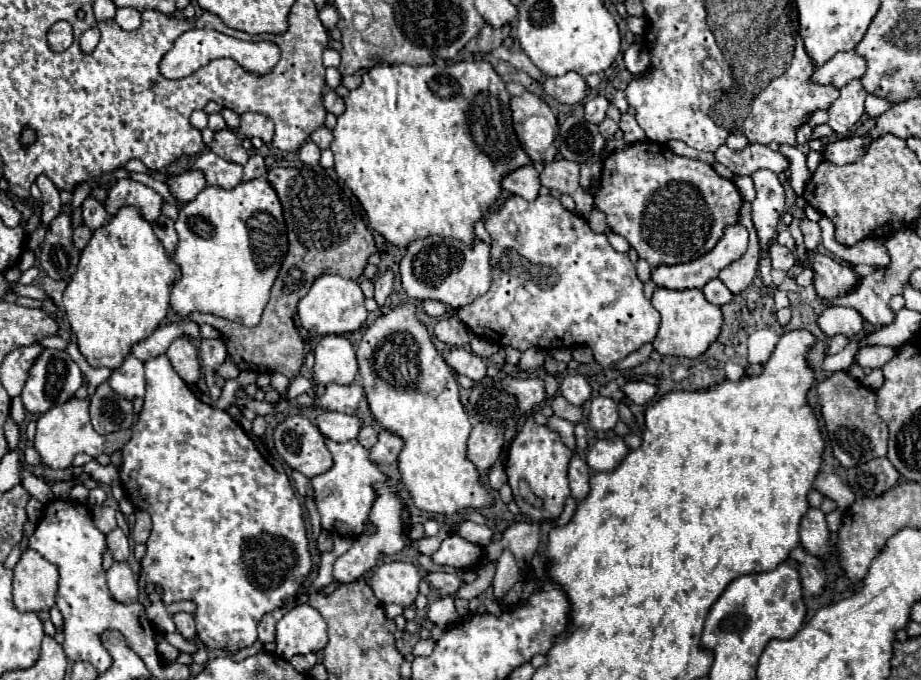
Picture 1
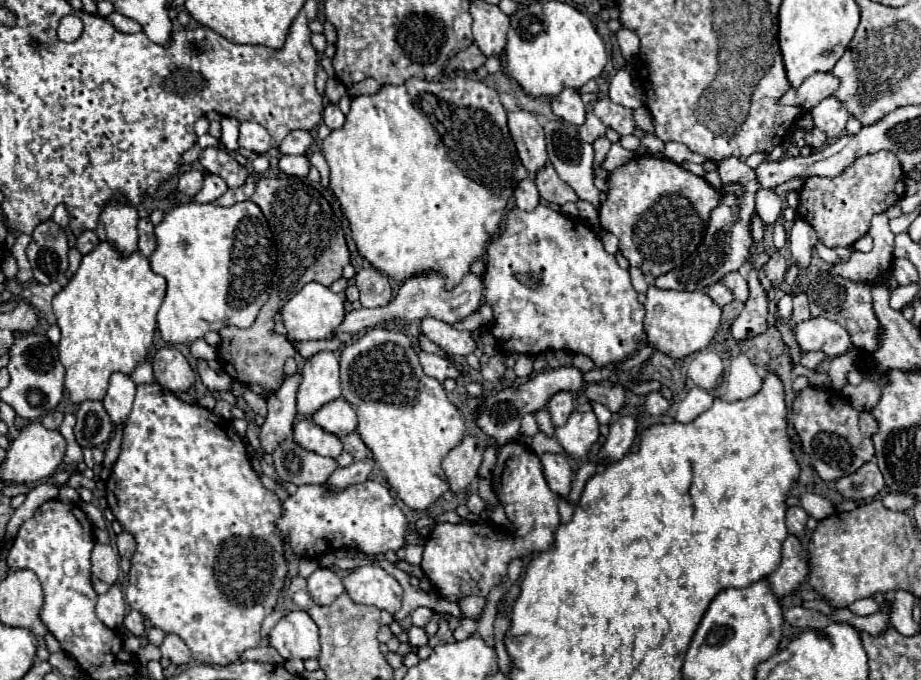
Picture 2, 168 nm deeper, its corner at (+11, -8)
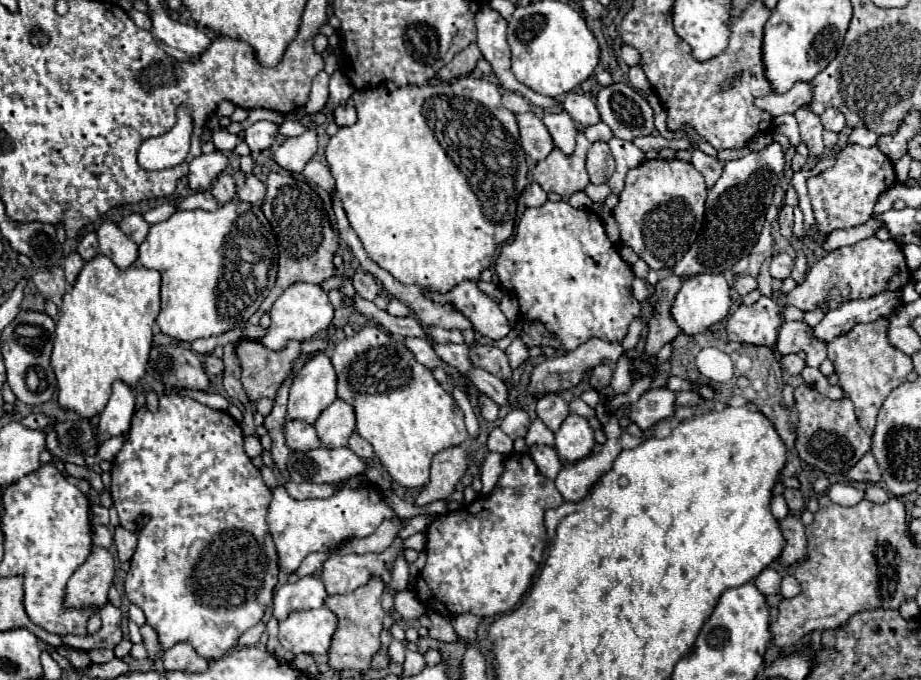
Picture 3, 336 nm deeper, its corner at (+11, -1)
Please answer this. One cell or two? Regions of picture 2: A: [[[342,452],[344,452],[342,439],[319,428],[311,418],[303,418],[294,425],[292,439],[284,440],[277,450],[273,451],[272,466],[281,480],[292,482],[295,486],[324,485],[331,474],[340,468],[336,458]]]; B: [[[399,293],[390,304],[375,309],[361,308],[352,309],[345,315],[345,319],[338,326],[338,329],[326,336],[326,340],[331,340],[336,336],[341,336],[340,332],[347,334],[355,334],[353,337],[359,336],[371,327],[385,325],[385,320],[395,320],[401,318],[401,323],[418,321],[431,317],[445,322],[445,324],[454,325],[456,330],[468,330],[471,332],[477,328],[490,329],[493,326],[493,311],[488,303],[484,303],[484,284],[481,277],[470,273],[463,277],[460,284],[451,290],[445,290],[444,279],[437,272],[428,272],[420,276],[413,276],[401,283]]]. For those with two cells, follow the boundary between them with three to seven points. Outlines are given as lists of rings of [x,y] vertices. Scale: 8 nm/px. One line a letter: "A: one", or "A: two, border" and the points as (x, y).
A: two, border (292, 439), (305, 449), (335, 459)
B: two, border (483, 302), (475, 312), (453, 324)

